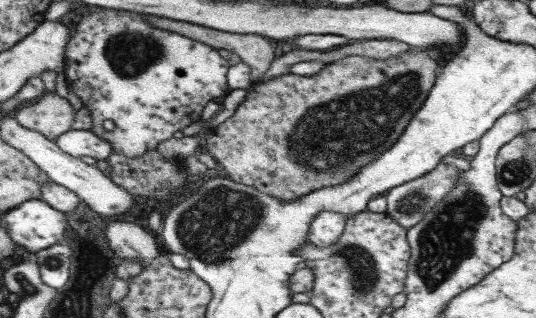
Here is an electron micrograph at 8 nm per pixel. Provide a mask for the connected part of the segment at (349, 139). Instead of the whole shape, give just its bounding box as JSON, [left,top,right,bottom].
[202,49,437,201]

